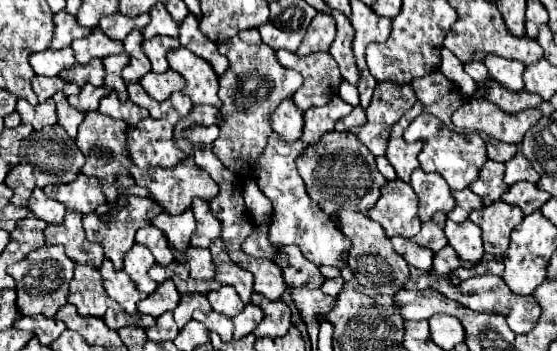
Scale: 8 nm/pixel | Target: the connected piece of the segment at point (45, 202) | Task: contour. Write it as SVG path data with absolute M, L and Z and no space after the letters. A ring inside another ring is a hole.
M35 188L35 190L33 190L31 202L29 202L29 210L31 210L37 218L45 220L47 224L61 224L61 220L63 220L63 216L65 216L65 204L47 198L41 188Z

